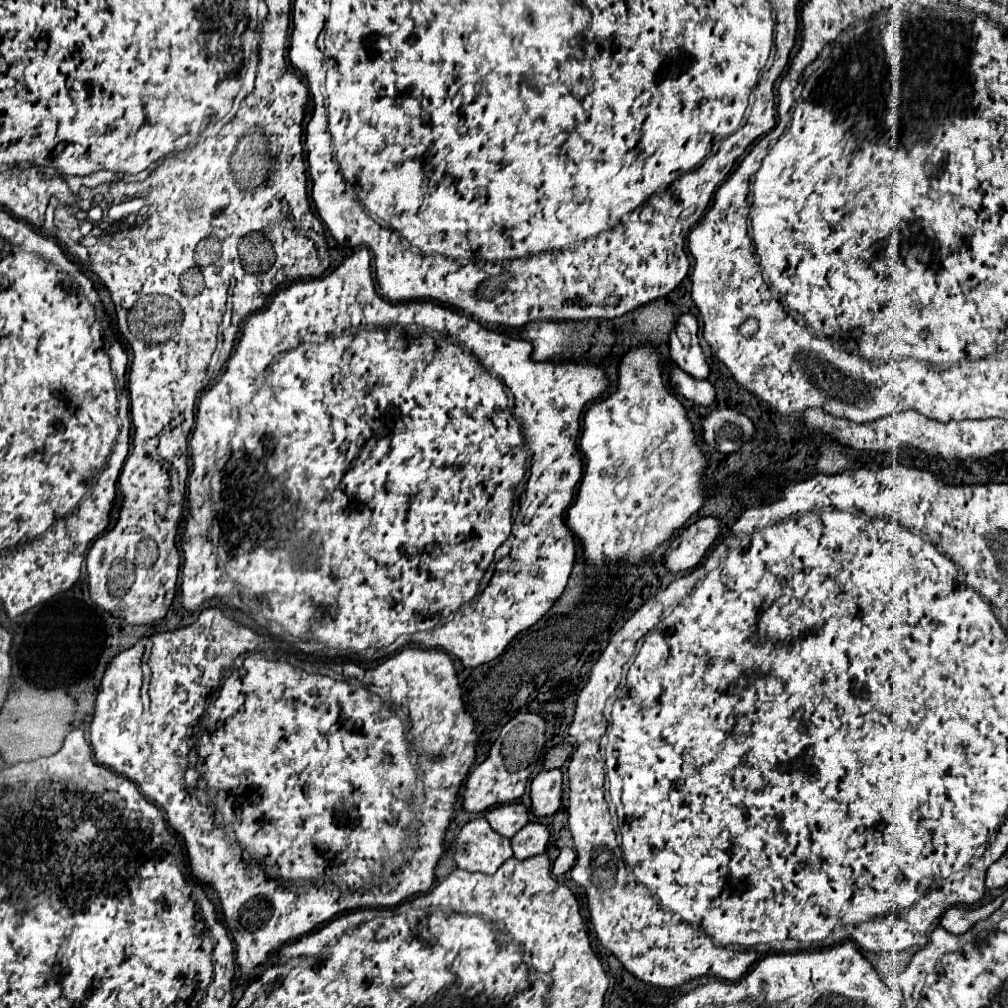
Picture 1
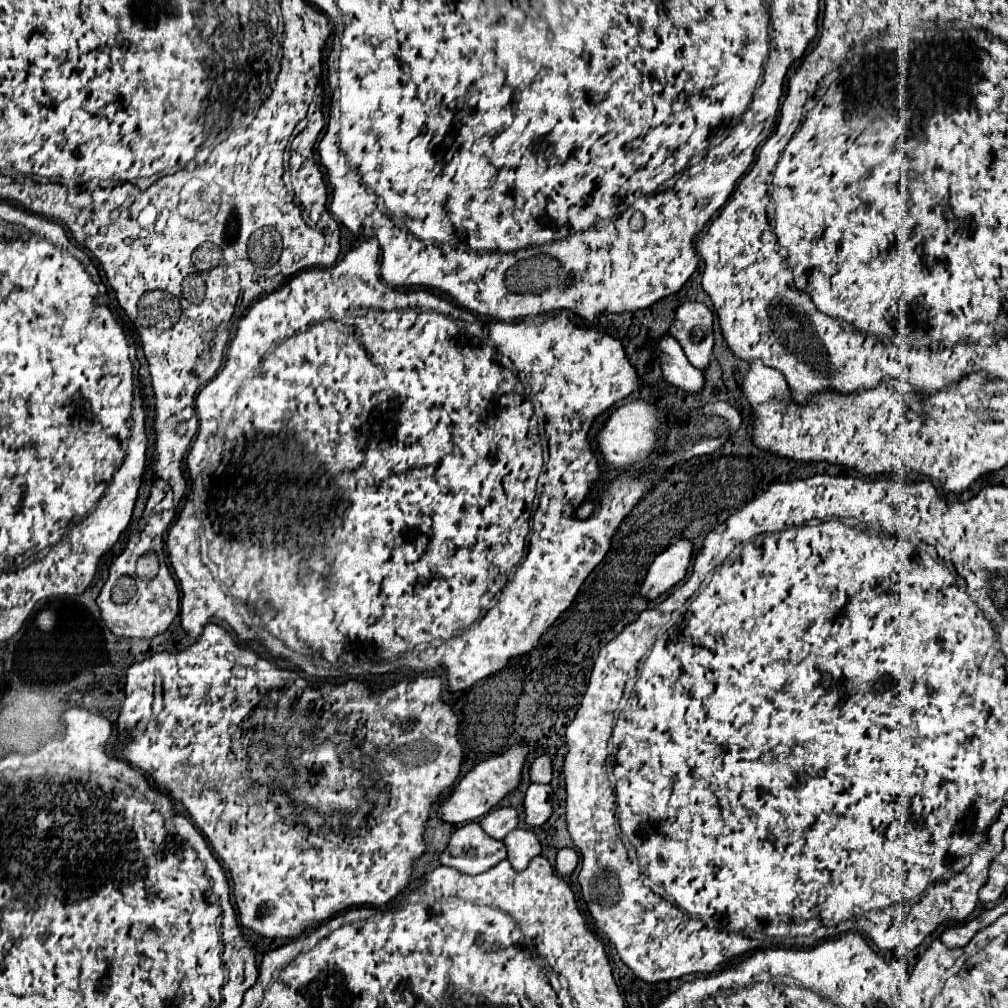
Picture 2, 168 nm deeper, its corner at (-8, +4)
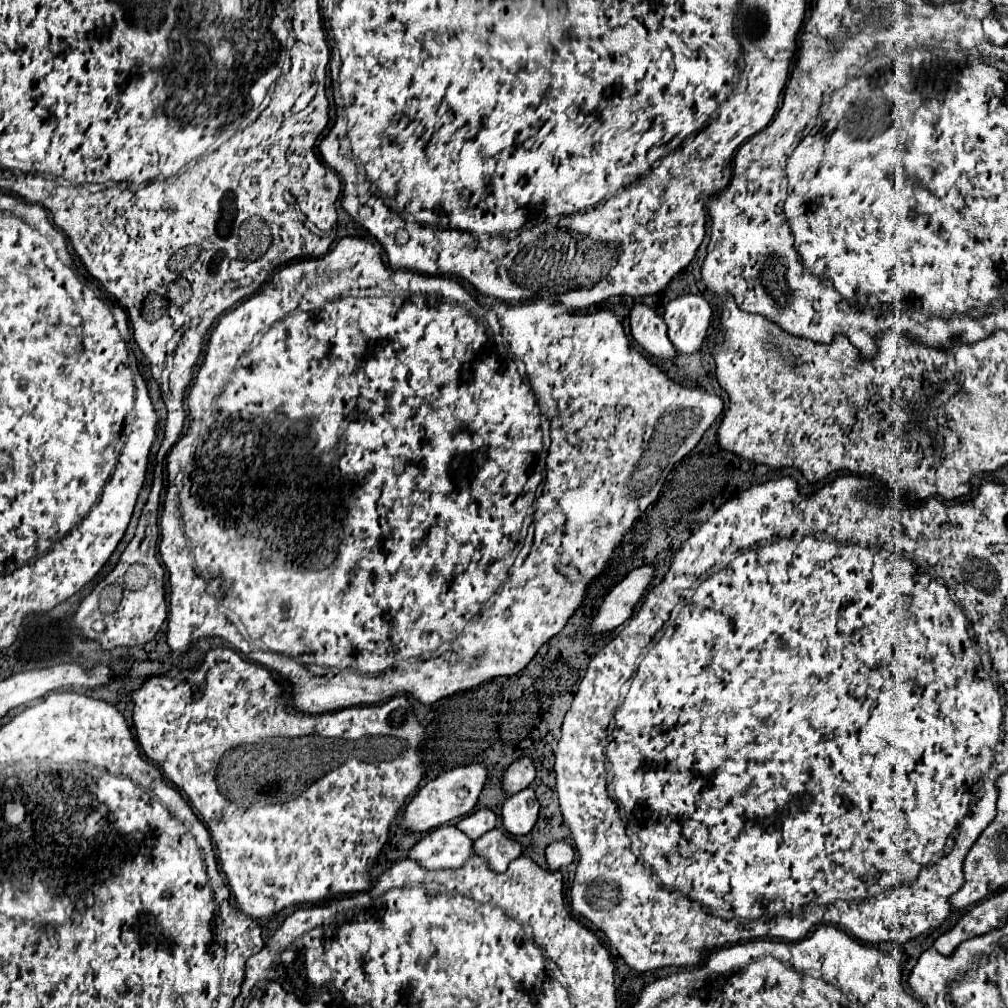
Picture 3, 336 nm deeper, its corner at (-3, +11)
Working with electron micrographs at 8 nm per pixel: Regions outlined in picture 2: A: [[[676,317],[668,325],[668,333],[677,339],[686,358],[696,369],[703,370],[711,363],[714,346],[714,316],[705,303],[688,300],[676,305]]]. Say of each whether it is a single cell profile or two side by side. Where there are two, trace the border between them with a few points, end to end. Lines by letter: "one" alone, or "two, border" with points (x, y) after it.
A: one

